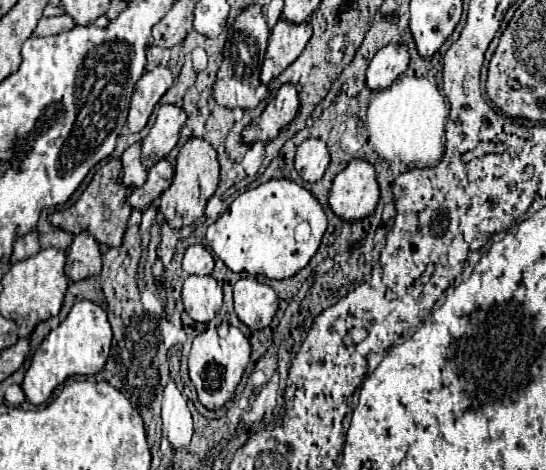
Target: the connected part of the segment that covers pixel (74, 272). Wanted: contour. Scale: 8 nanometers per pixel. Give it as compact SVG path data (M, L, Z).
M82 231L80 235L74 237L72 247L66 251L66 275L72 281L82 281L98 275L100 269L102 269L100 247L90 233Z

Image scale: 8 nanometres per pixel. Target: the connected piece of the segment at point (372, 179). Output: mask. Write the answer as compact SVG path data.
M354 159L340 171L330 189L328 205L336 217L354 223L370 217L380 199L374 167L364 159Z

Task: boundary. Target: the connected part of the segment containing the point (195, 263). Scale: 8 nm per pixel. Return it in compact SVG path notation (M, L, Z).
M192 245L186 249L184 253L184 261L182 261L182 269L188 275L210 275L214 269L214 259L212 253L202 247L202 245Z

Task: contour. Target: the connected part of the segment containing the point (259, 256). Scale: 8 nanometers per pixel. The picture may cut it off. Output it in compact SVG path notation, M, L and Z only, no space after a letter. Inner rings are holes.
M270 179L254 189L244 191L238 195L230 207L214 221L206 231L206 241L210 249L230 267L234 273L248 273L248 275L266 275L270 279L286 279L296 275L302 267L308 265L312 255L316 253L320 239L326 231L326 215L316 197L302 189L298 183L288 179ZM306 221L310 225L310 237L306 241L296 241L296 227Z

